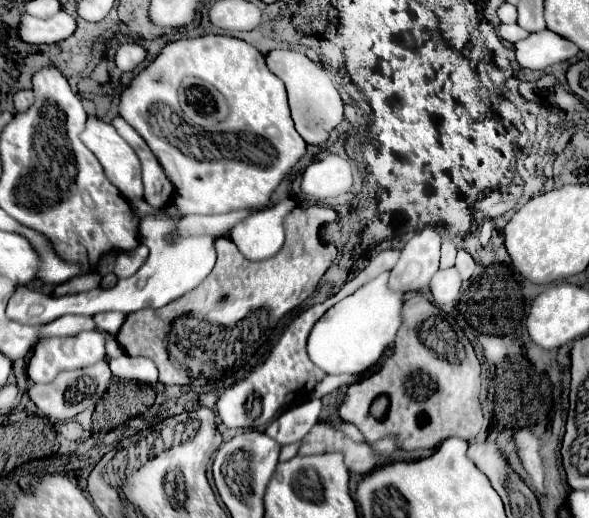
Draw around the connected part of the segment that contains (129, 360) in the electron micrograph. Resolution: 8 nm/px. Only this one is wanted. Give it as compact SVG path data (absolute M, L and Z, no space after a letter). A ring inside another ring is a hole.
M121 355L121 357L115 357L115 359L109 359L109 367L111 367L111 373L117 379L139 381L139 383L147 383L147 385L157 383L157 367L147 357Z

